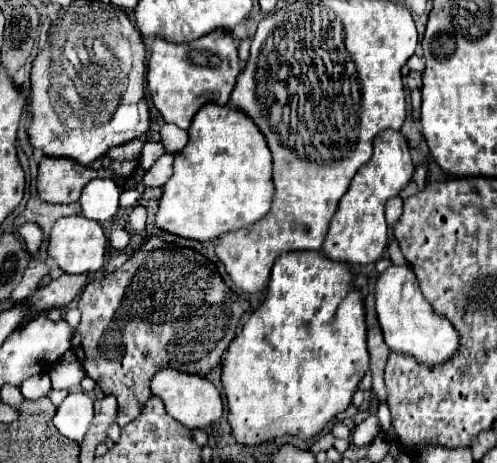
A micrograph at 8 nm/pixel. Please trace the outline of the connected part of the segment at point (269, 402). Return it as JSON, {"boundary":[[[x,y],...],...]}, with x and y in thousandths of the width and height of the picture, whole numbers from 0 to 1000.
{"boundary":[[[590,542],[590,546],[569,546],[545,585],[545,603],[541,603],[541,620],[537,620],[537,641],[525,654],[525,663],[517,663],[501,693],[489,702],[485,719],[465,737],[461,754],[449,767],[449,797],[445,797],[445,827],[449,827],[449,849],[457,857],[457,875],[461,875],[461,918],[465,918],[465,935],[477,948],[477,957],[485,961],[529,961],[537,952],[549,952],[557,944],[602,944],[602,948],[630,948],[642,935],[650,935],[650,927],[670,909],[670,901],[686,888],[694,888],[706,870],[706,857],[726,823],[726,814],[734,810],[734,801],[742,797],[742,767],[738,767],[738,745],[734,745],[734,689],[730,689],[730,637],[722,624],[714,624],[706,616],[706,598],[710,590],[702,585],[702,577],[694,568],[670,568],[666,559],[658,559],[646,542]]]}

